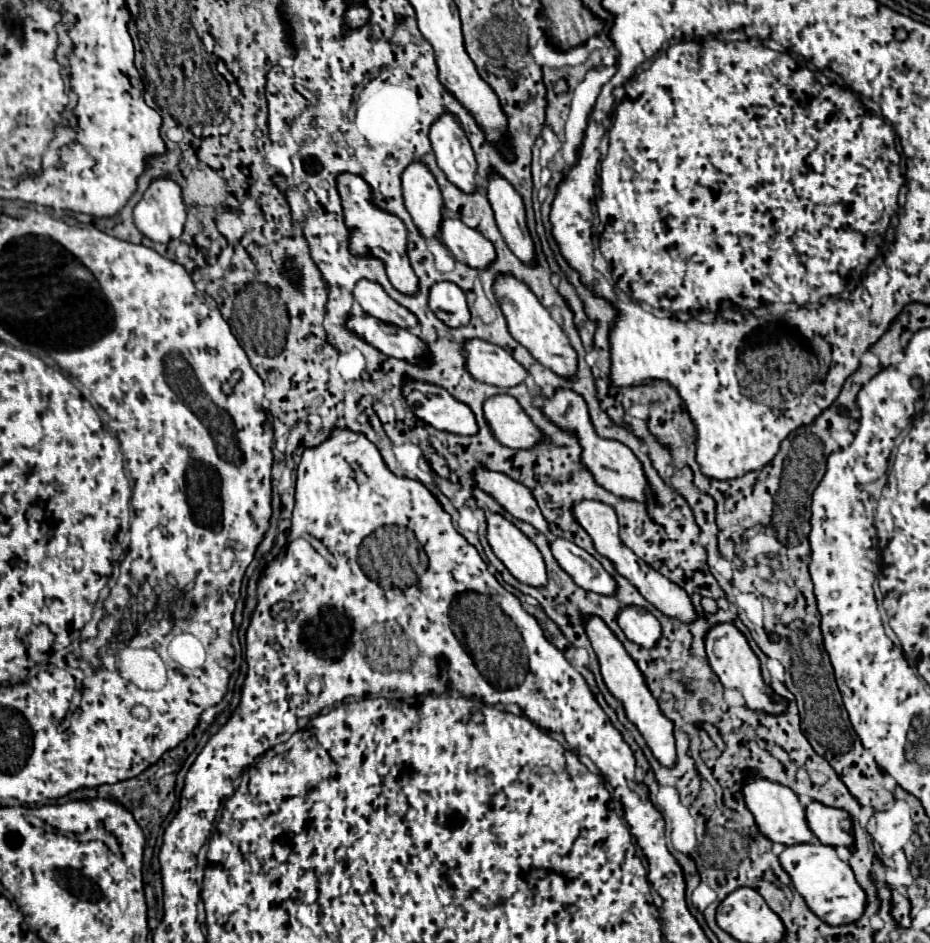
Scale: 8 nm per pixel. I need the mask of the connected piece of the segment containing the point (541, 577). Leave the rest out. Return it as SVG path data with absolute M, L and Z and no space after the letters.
M490 514L488 518L488 542L516 580L534 588L548 584L544 558L538 548L500 514Z

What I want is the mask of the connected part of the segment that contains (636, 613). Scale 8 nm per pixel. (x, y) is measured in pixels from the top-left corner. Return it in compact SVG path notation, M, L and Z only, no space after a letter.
M622 606L618 612L618 626L628 640L644 648L652 648L662 634L660 622L648 610L638 606Z

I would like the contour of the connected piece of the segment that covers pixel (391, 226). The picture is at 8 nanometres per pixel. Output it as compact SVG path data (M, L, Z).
M340 174L336 178L336 186L338 186L338 194L344 208L344 222L350 230L350 236L348 236L350 254L354 254L356 258L374 256L382 260L392 286L404 294L414 294L418 290L418 278L406 256L406 226L402 224L402 220L396 218L394 214L382 212L372 204L370 186L360 176Z

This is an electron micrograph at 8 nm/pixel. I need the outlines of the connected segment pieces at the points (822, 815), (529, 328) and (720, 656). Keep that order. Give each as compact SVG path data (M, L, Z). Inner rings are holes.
M812 800L806 806L806 822L812 834L822 842L830 846L852 846L854 834L852 834L852 818L842 808L826 806L818 800Z
M498 274L498 278L494 280L494 296L498 298L508 330L516 342L528 348L530 354L540 364L554 370L556 374L572 376L576 372L576 352L570 346L566 334L562 332L560 324L550 316L550 312L538 302L534 292L524 282L518 282L518 278L514 278L512 274Z
M716 624L716 626L712 626L706 632L704 646L706 646L706 656L708 656L708 662L710 662L710 668L716 672L722 686L740 690L748 708L758 710L758 712L770 712L770 714L784 712L786 704L780 704L774 698L772 688L764 684L762 674L760 674L760 662L758 662L756 654L752 652L752 648L748 646L748 640L744 638L744 634L734 624Z

